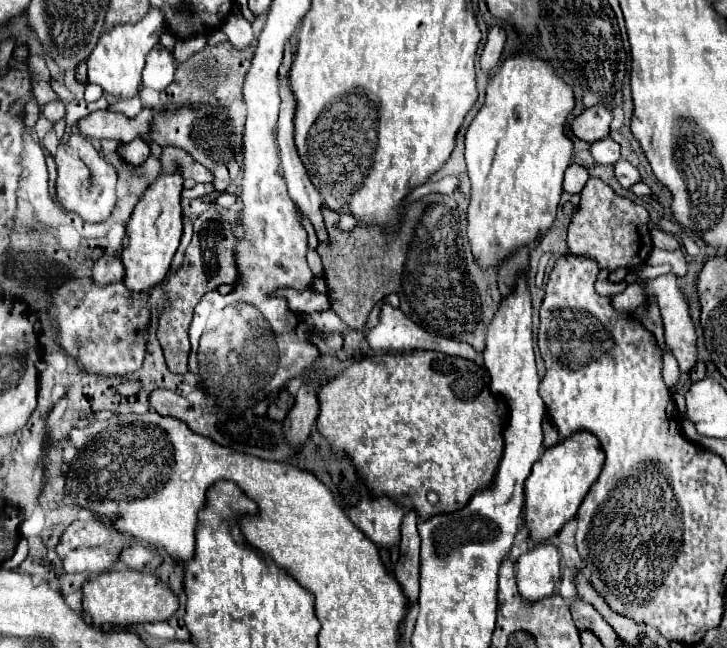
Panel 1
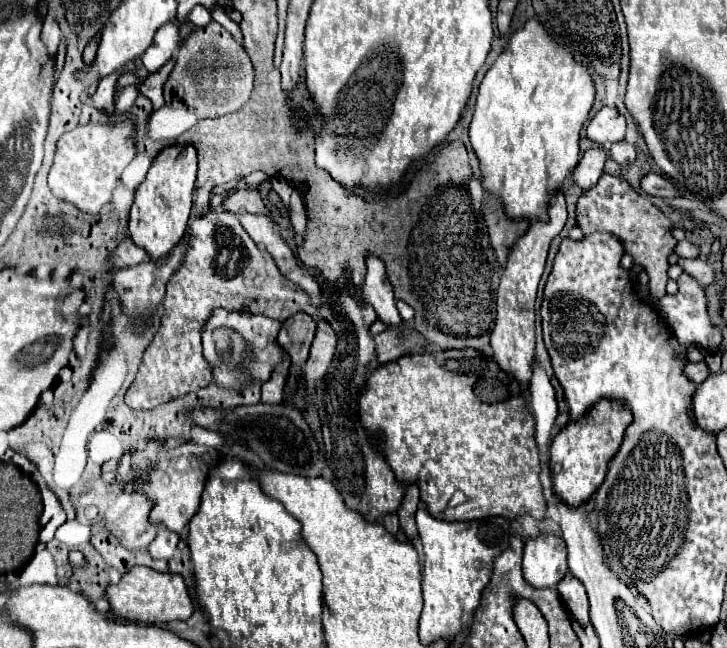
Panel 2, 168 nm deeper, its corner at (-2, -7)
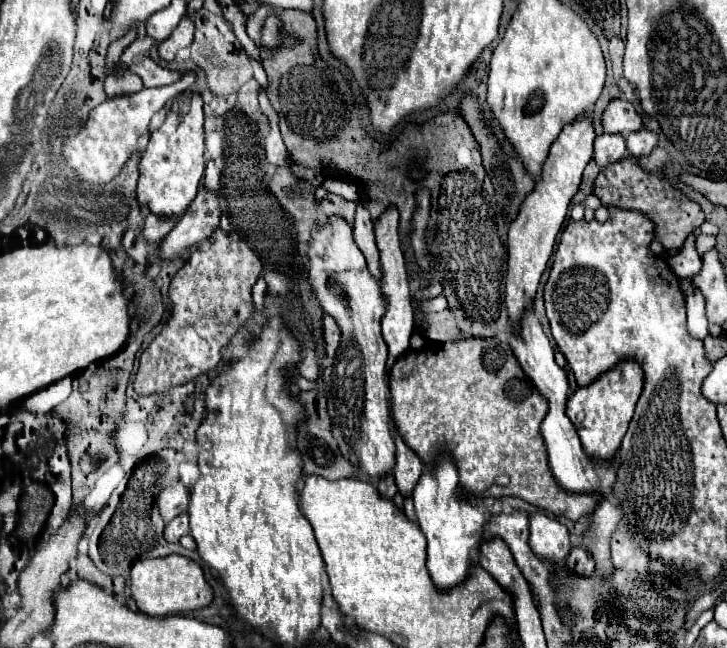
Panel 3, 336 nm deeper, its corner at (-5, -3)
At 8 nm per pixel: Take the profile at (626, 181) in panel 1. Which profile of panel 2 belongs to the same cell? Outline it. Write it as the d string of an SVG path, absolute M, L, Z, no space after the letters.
M648 172L640 178L640 188L650 196L660 196L660 198L678 196L678 190L670 184L670 180L666 180L654 172Z

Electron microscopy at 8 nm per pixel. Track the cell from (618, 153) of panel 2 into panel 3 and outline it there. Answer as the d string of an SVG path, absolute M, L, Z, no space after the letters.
M639 130L639 132L631 132L625 136L627 140L627 150L633 154L633 156L649 156L651 150L657 146L657 132L651 132L651 130Z

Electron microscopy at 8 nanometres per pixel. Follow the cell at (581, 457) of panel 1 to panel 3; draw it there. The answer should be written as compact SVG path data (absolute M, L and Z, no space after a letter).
M625 360L613 366L609 372L603 372L587 386L579 386L567 402L567 416L577 428L583 450L595 458L611 458L633 418L635 404L643 390L643 370L635 360Z

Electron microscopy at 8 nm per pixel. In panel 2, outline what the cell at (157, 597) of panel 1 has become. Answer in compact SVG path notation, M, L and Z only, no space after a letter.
M134 566L120 578L118 584L110 584L106 588L106 598L114 618L134 624L166 624L172 620L188 620L194 610L182 576L162 574L144 566Z

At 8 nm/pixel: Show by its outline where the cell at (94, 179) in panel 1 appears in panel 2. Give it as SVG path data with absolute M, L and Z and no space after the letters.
M124 120L116 126L86 124L66 132L58 140L54 164L48 174L48 186L58 200L76 206L84 214L100 214L100 210L112 202L114 188L122 170L134 158L132 144L132 120Z

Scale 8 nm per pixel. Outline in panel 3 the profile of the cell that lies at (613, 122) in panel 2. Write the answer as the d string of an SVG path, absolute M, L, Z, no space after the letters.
M617 98L607 106L603 114L603 128L609 134L627 136L629 132L637 132L643 128L643 118L637 114L631 102Z

